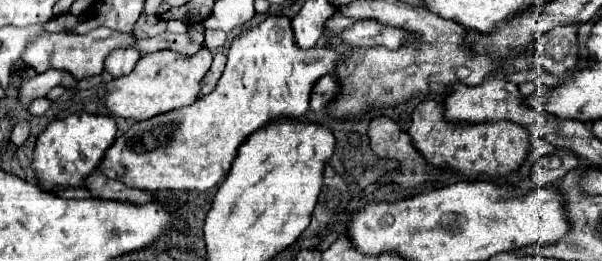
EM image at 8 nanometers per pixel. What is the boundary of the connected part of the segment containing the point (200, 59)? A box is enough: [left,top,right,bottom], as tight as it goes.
[105,48,213,122]

